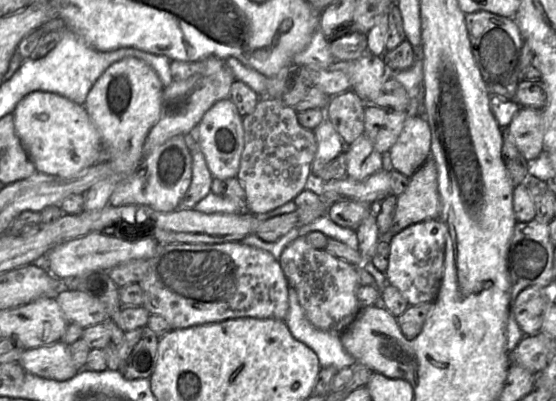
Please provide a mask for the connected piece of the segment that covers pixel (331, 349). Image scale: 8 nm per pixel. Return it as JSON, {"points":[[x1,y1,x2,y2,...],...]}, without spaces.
{"points":[[291,286,288,288,288,301,289,311,284,321,293,337,317,354,321,368,333,366,339,371,357,363,344,349,340,334,320,330,311,324]]}

